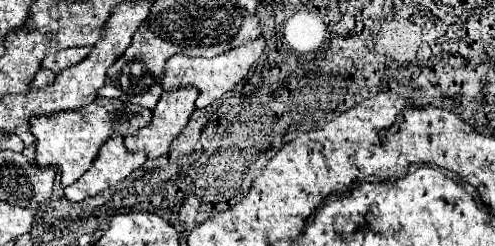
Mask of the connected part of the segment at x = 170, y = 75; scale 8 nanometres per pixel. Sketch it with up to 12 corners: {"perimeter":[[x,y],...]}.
{"perimeter":[[266,39],[212,59],[174,55],[166,89],[194,85],[198,109],[232,91],[260,59]]}

